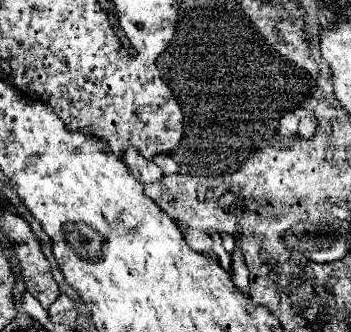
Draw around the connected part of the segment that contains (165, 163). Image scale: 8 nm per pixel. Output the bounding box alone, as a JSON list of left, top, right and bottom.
[153,154,179,176]

